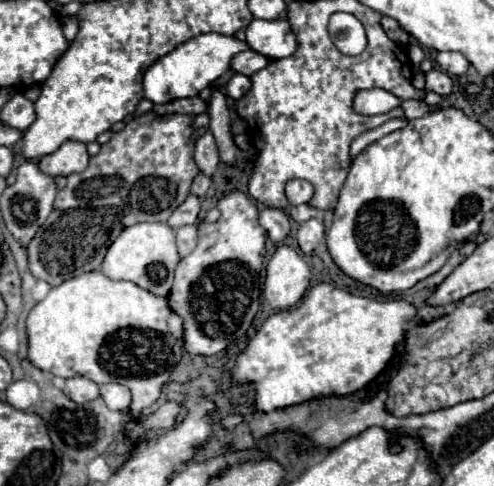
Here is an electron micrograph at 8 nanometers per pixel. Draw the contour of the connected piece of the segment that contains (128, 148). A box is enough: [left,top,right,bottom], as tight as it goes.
[27,111,199,285]

